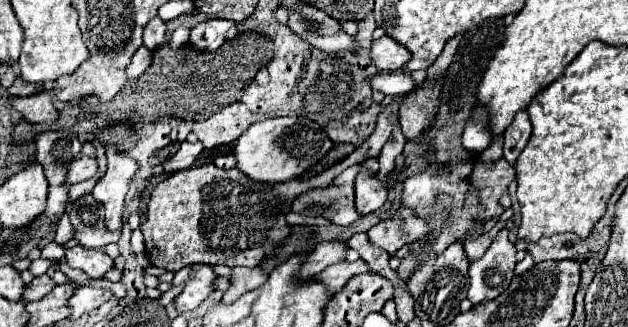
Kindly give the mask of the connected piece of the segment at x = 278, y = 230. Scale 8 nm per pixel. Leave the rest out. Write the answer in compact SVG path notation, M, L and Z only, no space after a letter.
M395 97L393 103L381 111L373 135L361 147L357 147L343 161L305 181L293 179L287 183L259 183L249 179L239 167L219 169L213 163L175 171L151 191L147 219L141 223L149 261L165 271L179 271L181 267L193 263L257 267L267 253L277 249L291 235L293 227L287 223L285 215L289 213L295 197L317 187L331 187L333 179L347 167L363 163L371 157L379 157L381 147L391 135L397 115L399 97Z

